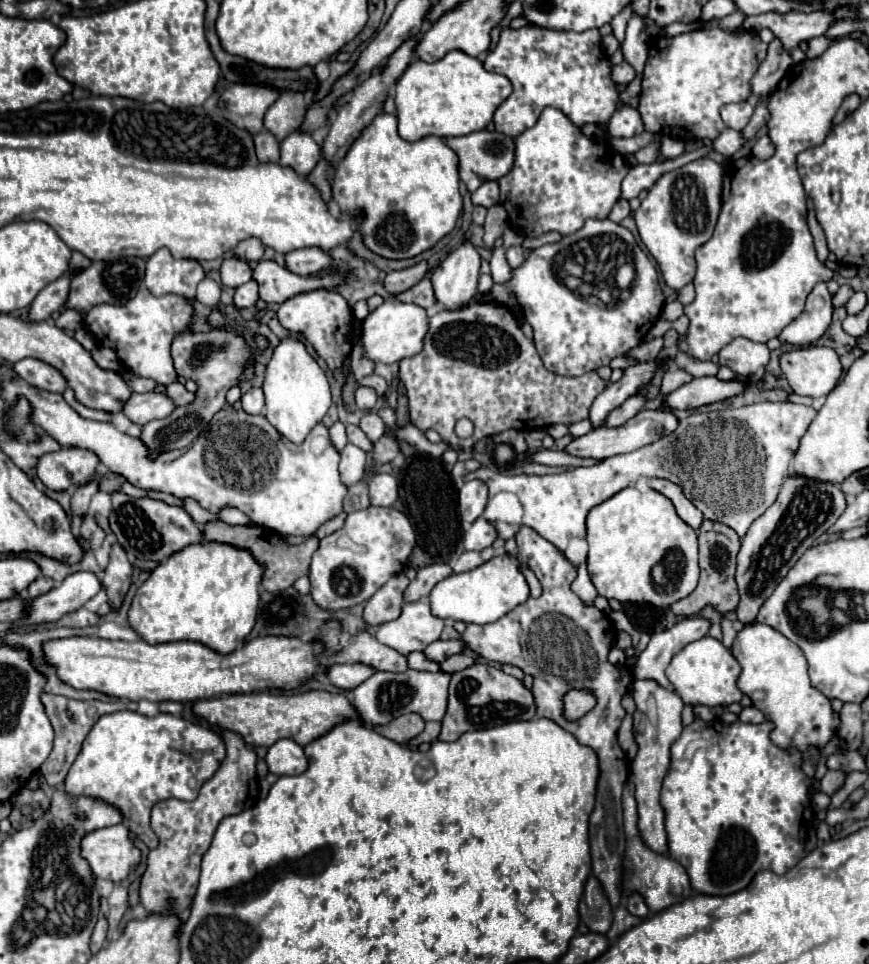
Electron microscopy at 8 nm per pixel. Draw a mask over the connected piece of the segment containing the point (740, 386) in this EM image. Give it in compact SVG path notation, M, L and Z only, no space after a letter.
M716 376L694 378L688 384L682 384L664 398L666 410L694 410L704 404L714 404L726 398L732 398L744 390L746 380L722 382Z

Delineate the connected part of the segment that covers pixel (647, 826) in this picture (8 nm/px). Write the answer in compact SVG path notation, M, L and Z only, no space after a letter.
M634 680L630 694L636 702L632 720L634 720L634 738L638 744L638 754L630 766L630 780L636 784L638 830L648 848L664 854L668 846L664 832L664 810L660 806L660 786L670 766L670 744L680 736L684 728L680 718L684 702L676 692L658 686L658 682L654 680Z

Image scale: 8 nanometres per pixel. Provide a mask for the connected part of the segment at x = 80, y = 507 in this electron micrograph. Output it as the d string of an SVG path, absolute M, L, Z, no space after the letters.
M90 482L90 484L74 488L74 492L72 492L72 514L78 516L78 518L86 516L88 514L90 498L96 492L98 492L98 482Z

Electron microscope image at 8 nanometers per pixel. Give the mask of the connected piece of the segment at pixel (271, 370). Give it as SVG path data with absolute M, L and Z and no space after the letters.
M286 338L276 346L272 360L266 366L266 380L262 388L266 396L266 420L294 444L302 444L330 408L330 386L324 370L308 354L306 346L294 338Z

